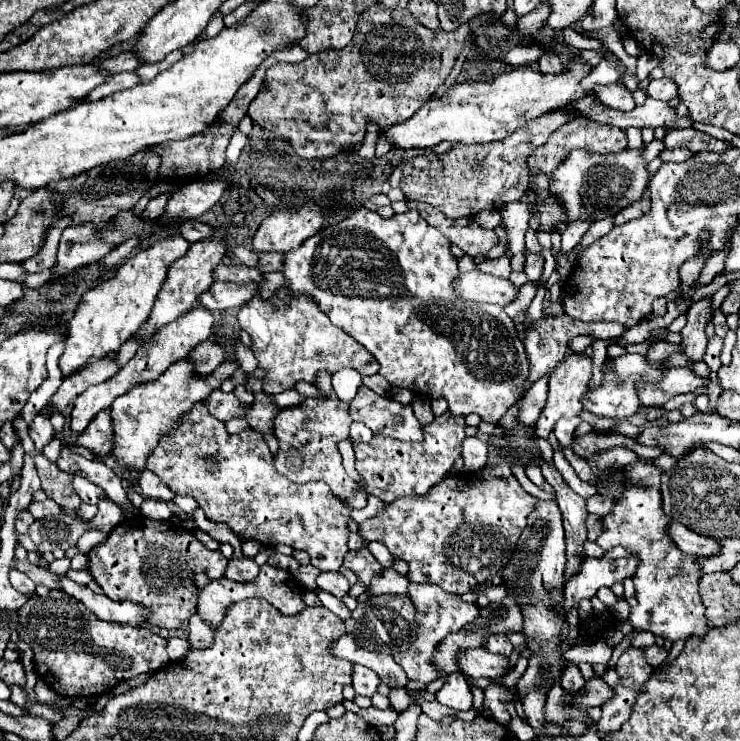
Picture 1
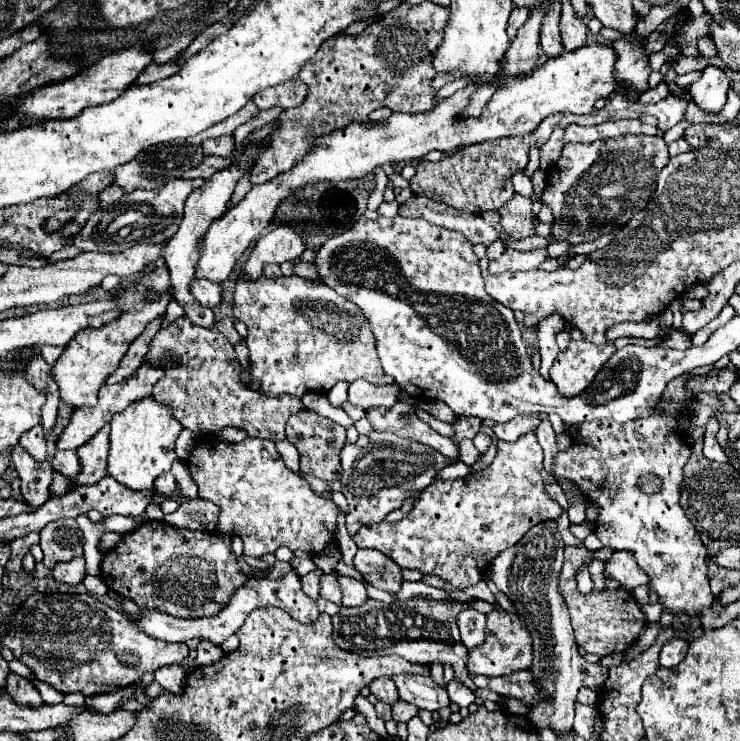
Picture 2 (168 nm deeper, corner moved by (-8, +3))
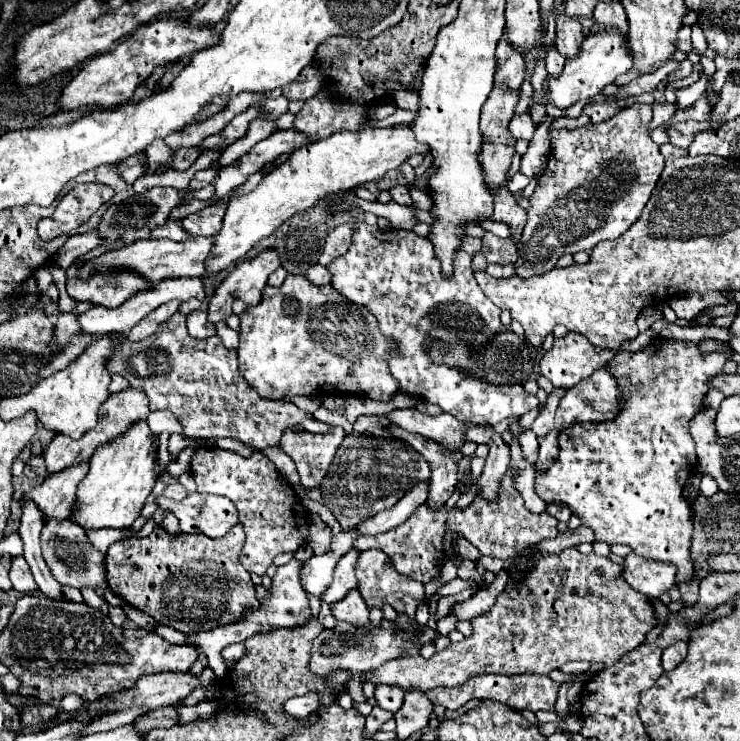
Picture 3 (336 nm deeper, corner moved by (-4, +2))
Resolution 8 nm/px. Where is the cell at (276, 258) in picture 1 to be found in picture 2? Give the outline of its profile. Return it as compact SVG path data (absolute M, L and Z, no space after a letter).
M297 262L295 264L295 274L301 276L301 278L307 278L307 280L317 280L319 278L319 272L317 272L315 264L311 264L311 262Z

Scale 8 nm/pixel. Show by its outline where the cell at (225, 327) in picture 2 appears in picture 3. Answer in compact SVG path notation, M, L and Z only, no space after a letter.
M263 249L257 257L241 261L217 287L207 309L209 321L215 325L219 321L227 321L231 315L231 301L235 297L243 301L261 301L261 289L267 285L267 277L277 267L281 267L277 249Z

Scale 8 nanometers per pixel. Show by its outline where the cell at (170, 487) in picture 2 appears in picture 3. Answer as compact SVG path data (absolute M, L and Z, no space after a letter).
M171 483L171 485L167 485L165 487L165 491L163 491L163 495L165 497L171 497L171 499L183 499L183 497L187 497L187 491L185 491L185 487L181 485L181 483Z

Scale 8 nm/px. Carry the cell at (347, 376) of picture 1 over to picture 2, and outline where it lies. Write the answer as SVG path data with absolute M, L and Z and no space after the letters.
M339 382L331 392L327 392L327 400L331 402L331 406L341 406L347 400L347 388L349 388L347 382Z

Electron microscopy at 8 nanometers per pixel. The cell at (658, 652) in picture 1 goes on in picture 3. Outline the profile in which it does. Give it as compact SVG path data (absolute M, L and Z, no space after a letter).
M683 641L667 647L667 649L663 651L663 657L661 657L663 669L665 669L665 671L673 671L673 669L685 659L685 655L687 655L687 643L683 643Z

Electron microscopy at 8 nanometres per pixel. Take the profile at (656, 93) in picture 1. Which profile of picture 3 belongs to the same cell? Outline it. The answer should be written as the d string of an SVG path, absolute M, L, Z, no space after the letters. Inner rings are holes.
M633 103L631 113L627 109L619 111L615 117L597 123L597 125L583 125L577 129L559 129L553 131L553 143L547 167L543 175L537 179L535 193L531 195L527 225L523 229L523 239L519 243L519 259L517 259L517 275L531 277L547 273L555 267L557 257L563 253L577 253L577 251L591 251L599 241L617 239L625 233L641 215L645 203L655 189L655 183L663 171L665 157L659 151L647 133L647 125L651 121L653 107L645 103ZM605 165L617 165L621 181L607 181L601 179L605 173Z

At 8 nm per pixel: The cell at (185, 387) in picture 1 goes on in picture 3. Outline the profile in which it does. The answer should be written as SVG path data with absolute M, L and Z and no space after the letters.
M147 421L133 423L127 429L127 435L99 447L91 457L91 469L87 477L77 487L77 503L73 507L73 521L83 529L101 529L101 527L129 527L137 517L145 499L155 487L157 481L157 435L149 429Z

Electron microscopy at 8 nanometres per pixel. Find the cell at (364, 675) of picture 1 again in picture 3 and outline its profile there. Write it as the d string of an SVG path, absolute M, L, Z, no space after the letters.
M377 685L375 687L377 705L391 711L391 713L399 711L399 707L403 705L403 697L405 697L405 691L399 687L391 687L391 685Z

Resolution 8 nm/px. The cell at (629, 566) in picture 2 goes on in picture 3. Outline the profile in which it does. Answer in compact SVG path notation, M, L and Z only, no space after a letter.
M629 553L623 563L623 579L647 597L661 597L675 585L675 567Z

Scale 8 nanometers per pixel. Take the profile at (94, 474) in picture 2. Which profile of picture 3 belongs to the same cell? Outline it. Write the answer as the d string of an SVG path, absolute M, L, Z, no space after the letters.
M75 463L59 475L49 475L39 481L23 499L33 499L47 519L67 519L75 503L75 487L85 479L89 463Z

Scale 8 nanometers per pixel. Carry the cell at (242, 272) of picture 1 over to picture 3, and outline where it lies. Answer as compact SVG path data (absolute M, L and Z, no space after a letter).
M287 275L281 287L267 285L263 299L255 307L235 299L233 313L241 319L239 329L239 373L247 385L263 399L283 399L295 395L317 395L337 391L369 397L377 401L389 401L397 391L399 383L387 369L387 347L391 341L379 333L377 319L361 305L355 305L347 297L339 295L331 287L317 287L303 275Z

